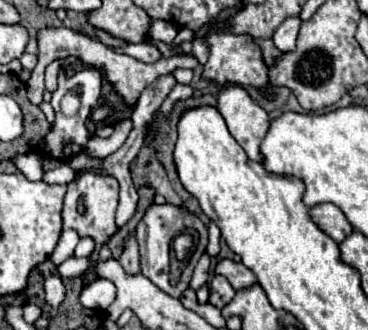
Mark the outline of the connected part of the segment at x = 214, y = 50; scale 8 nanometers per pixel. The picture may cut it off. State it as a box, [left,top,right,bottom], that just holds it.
[203,32,267,88]

